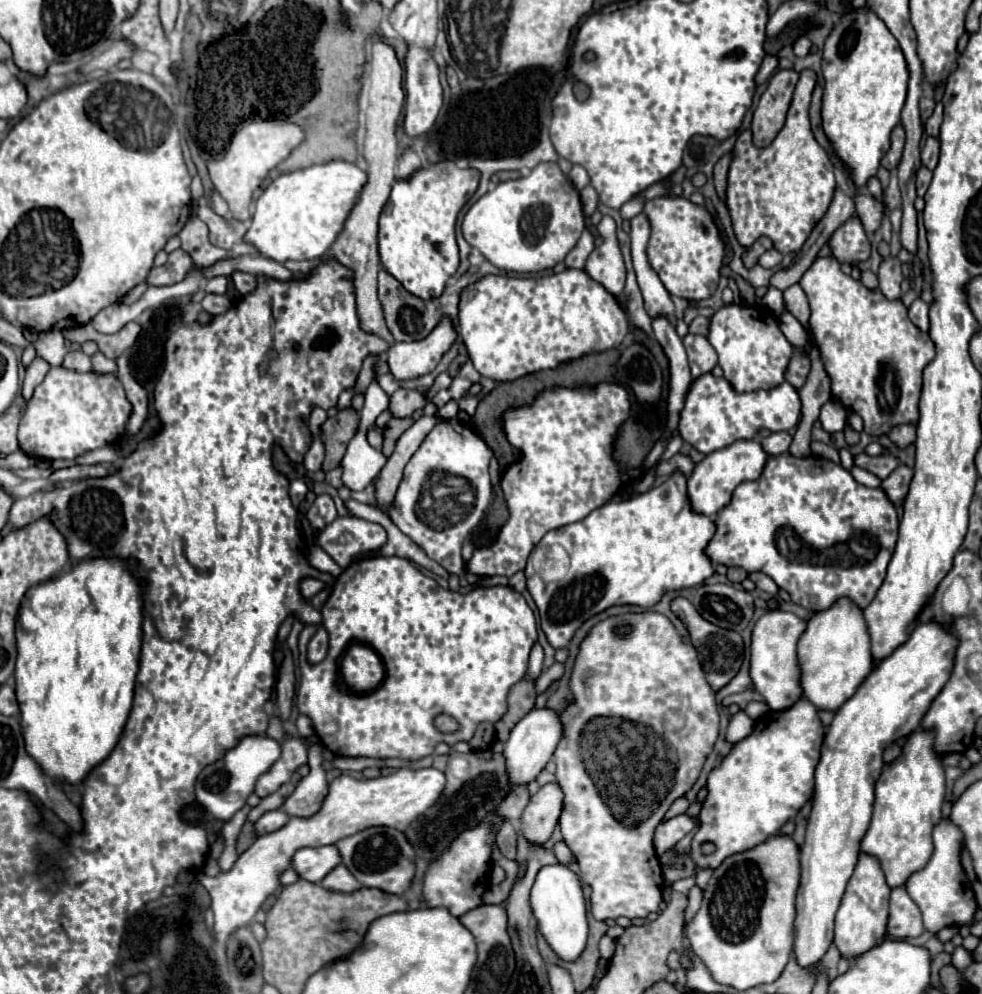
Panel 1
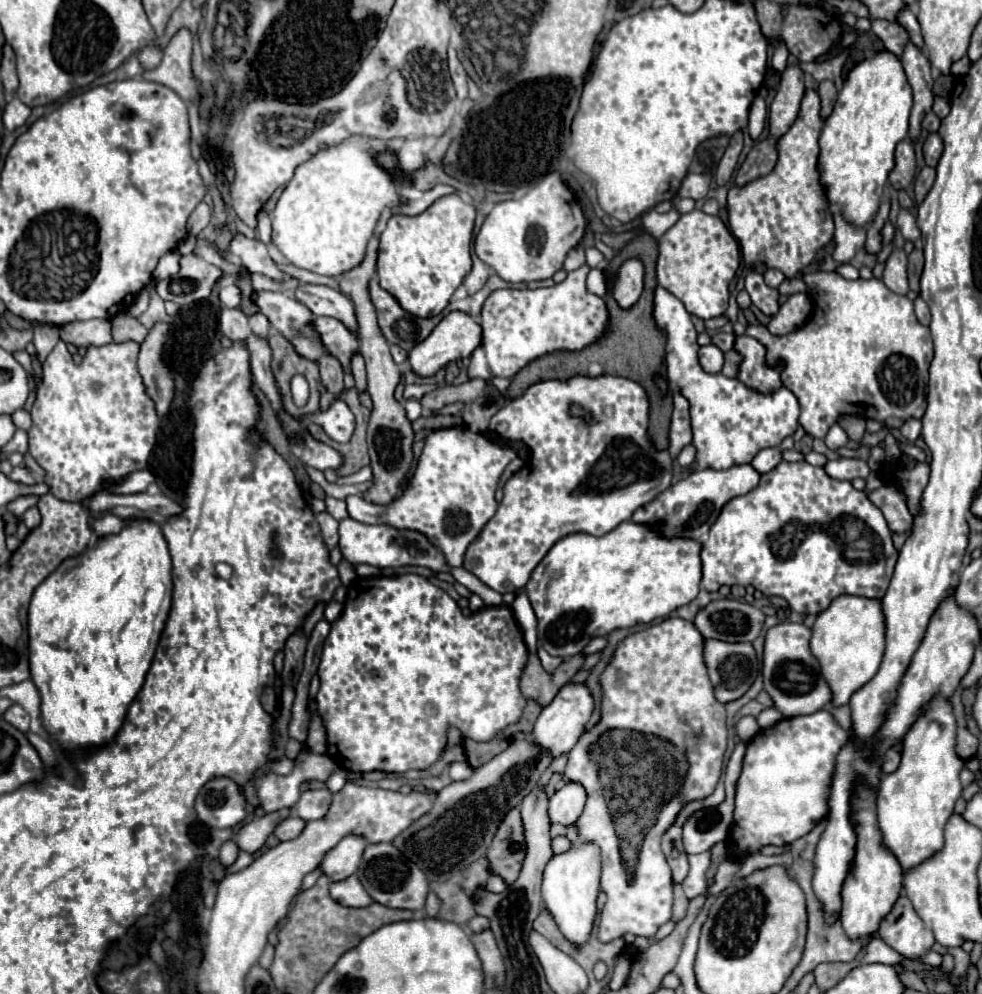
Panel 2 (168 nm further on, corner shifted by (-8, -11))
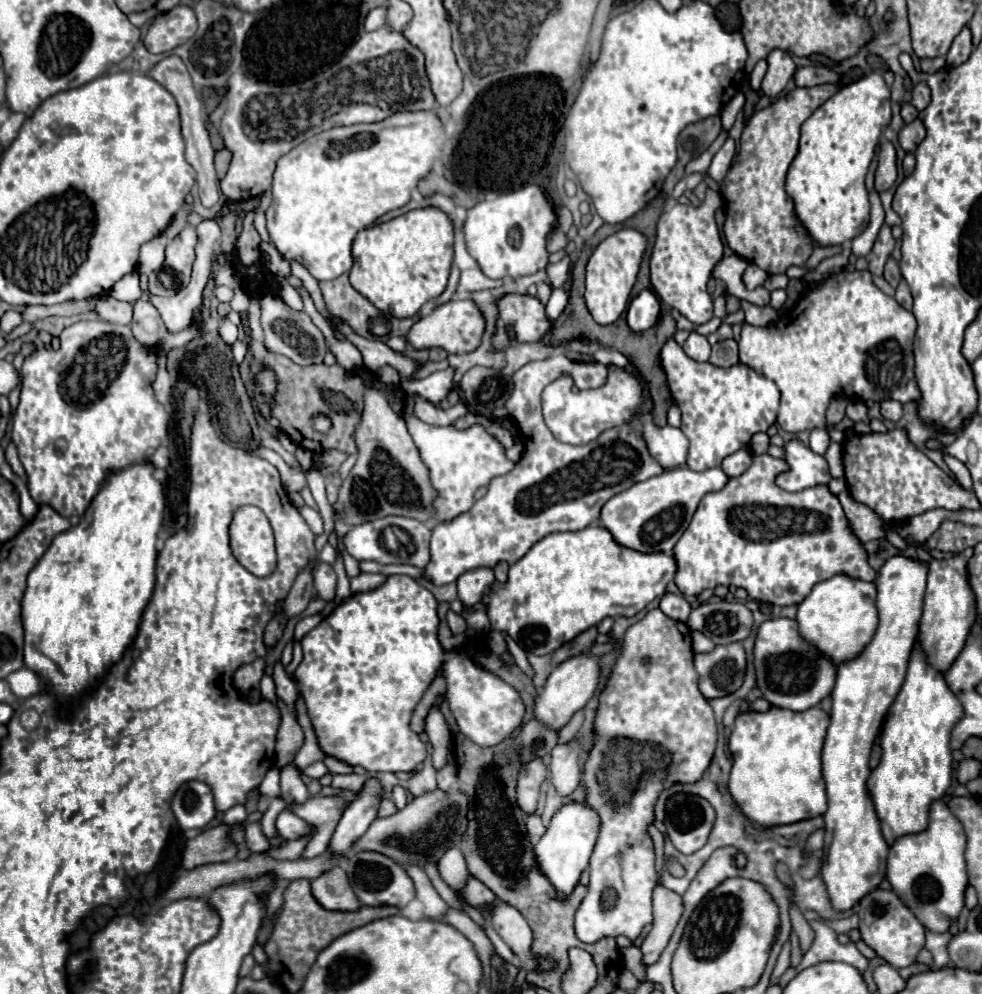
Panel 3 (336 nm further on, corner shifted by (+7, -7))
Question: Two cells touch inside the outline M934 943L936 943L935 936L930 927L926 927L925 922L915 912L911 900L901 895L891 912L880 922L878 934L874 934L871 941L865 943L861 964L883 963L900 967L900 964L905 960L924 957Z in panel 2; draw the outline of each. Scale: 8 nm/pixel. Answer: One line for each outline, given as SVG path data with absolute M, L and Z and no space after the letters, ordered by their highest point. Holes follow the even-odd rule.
M904 895L899 896L891 912L880 922L878 937L906 960L924 957L936 943L930 927L926 927Z
M874 934L871 941L865 944L861 964L883 963L900 967L900 964L906 960L906 957L903 957L893 947L889 947L887 943L884 943L881 937L878 937L878 934Z

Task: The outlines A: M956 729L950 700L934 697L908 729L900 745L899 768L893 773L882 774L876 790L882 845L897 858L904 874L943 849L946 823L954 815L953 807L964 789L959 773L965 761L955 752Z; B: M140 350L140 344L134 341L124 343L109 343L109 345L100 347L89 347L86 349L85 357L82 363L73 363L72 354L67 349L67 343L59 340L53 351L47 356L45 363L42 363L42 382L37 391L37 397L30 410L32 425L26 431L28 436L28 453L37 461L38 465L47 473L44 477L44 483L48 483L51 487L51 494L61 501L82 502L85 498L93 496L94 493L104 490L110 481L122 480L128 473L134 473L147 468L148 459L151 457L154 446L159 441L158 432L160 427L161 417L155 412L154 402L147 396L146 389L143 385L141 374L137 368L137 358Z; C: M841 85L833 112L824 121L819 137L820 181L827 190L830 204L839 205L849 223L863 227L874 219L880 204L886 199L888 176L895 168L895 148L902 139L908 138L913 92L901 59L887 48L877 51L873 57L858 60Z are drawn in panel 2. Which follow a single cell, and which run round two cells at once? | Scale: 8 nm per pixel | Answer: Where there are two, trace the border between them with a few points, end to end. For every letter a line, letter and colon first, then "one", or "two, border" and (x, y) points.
A: one
B: one
C: one

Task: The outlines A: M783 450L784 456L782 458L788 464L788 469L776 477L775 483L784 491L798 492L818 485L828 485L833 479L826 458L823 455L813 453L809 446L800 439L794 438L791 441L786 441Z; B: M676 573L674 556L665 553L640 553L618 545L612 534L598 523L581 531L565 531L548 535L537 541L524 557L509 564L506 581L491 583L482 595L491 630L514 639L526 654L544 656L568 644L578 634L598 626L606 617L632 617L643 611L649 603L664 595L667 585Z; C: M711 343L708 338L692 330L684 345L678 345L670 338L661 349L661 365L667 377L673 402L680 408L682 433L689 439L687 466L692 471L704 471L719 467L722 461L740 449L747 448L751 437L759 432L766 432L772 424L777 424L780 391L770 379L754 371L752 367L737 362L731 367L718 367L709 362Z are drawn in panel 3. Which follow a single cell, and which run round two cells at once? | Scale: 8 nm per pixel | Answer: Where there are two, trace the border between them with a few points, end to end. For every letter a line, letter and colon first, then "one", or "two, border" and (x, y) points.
A: one
B: one
C: two, border (681, 346), (691, 358), (708, 362)

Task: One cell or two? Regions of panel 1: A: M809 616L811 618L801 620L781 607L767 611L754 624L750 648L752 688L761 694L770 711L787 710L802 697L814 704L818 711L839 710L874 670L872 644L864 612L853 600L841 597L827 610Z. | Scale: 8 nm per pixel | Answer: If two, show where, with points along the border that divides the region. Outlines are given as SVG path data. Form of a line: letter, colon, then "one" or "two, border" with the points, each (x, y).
A: two, border (806, 620), (796, 648), (803, 696)

